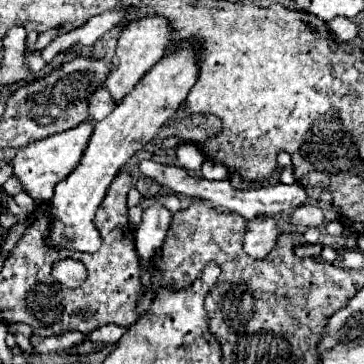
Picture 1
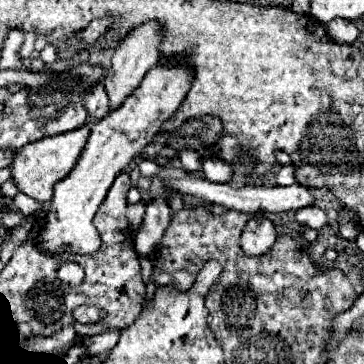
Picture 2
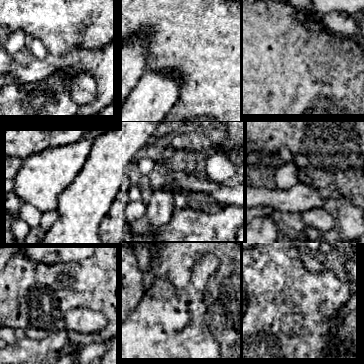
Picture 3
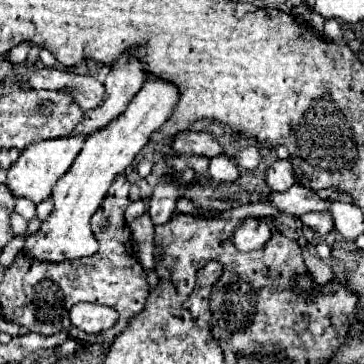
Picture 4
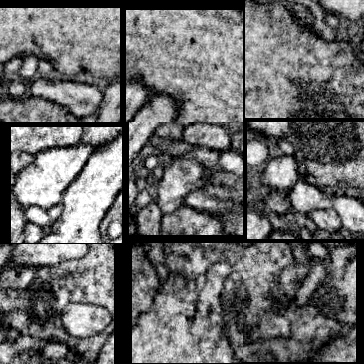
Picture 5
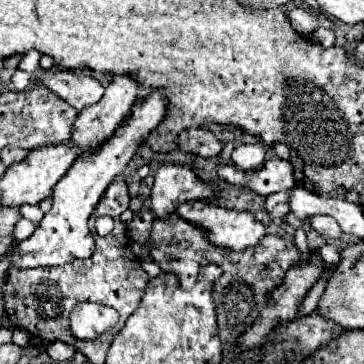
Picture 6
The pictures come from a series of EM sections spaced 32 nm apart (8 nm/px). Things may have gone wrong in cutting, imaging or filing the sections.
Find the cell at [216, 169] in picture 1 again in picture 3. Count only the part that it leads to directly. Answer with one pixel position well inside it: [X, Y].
[219, 168]

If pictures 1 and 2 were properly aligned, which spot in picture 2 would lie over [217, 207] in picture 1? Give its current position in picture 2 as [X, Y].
[217, 207]

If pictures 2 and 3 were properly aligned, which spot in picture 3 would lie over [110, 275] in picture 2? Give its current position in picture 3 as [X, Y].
[105, 280]

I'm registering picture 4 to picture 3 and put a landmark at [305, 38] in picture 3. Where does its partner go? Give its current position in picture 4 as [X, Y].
[305, 46]

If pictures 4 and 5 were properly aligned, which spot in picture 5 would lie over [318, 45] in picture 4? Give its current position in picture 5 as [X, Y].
[320, 41]

